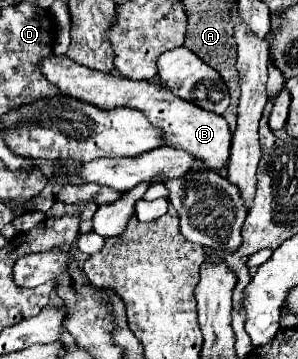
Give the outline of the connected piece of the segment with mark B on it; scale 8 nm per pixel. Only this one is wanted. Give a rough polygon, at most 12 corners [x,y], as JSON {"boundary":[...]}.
{"boundary":[[49,55],[43,75],[99,109],[129,107],[211,167],[229,161],[231,133],[149,81],[91,71]]}

